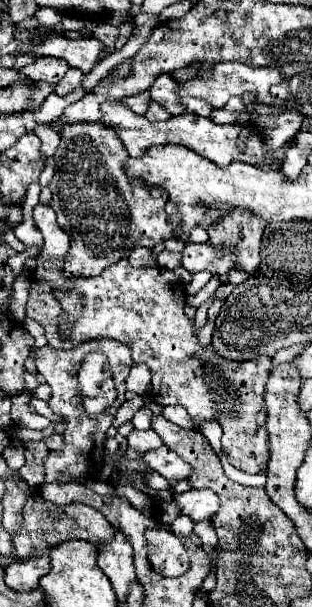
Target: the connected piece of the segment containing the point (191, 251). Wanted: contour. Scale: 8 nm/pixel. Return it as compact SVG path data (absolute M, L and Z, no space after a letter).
M187 243L181 253L181 267L185 267L189 273L209 271L213 275L225 275L235 267L235 263L229 251L219 255L211 243Z

